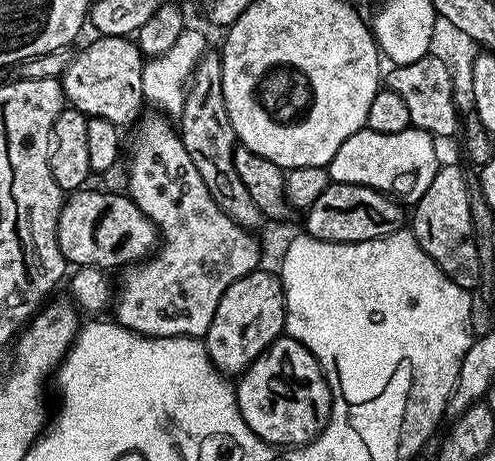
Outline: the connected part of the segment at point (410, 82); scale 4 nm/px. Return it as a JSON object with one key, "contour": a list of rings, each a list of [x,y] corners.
{"contour":[[[430,54],[416,55],[408,64],[397,64],[385,76],[386,87],[401,94],[409,109],[409,118],[414,127],[425,130],[430,136],[442,138],[460,131],[461,113],[455,108],[453,82],[450,70],[441,59]]]}

